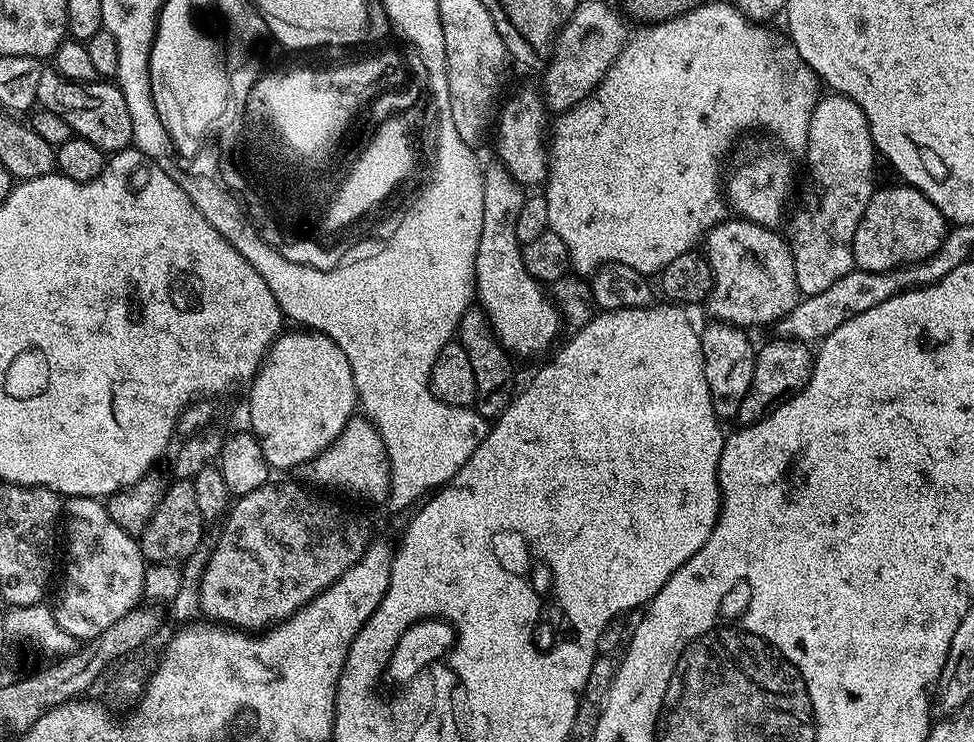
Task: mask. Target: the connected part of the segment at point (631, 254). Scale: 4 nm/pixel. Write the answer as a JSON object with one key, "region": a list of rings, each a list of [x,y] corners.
{"region":[[[700,2],[695,8],[683,12],[673,20],[662,20],[641,28],[644,29],[637,36],[635,33],[624,45],[624,49],[616,55],[616,60],[602,78],[600,85],[581,104],[576,104],[567,112],[557,115],[556,125],[554,120],[550,128],[548,175],[542,188],[542,195],[546,198],[548,227],[554,234],[558,234],[558,238],[562,238],[562,242],[566,242],[572,259],[571,271],[584,278],[591,277],[597,269],[608,263],[621,263],[632,266],[641,273],[658,274],[667,264],[674,262],[678,254],[693,251],[705,239],[708,229],[715,228],[725,219],[726,196],[722,191],[720,159],[727,154],[728,147],[736,140],[736,135],[754,127],[755,124],[761,124],[766,131],[776,132],[777,138],[790,151],[803,153],[808,147],[812,111],[822,95],[821,81],[816,73],[810,70],[810,66],[806,66],[806,62],[796,53],[795,48],[788,46],[785,47],[785,52],[779,52],[772,45],[771,36],[764,30],[766,28],[749,22],[731,3]]]}

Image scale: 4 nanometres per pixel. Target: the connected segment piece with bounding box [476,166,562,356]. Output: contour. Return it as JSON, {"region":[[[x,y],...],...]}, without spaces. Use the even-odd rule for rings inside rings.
{"region":[[[503,166],[485,169],[484,173],[484,217],[482,218],[482,234],[478,242],[476,255],[476,292],[478,293],[479,307],[484,309],[496,337],[501,346],[509,353],[517,356],[536,356],[539,352],[547,353],[553,347],[552,339],[560,332],[562,315],[560,308],[551,299],[544,297],[545,289],[528,273],[522,262],[520,239],[516,237],[516,219],[518,210],[522,210],[522,202],[526,198],[525,189],[514,179]]]}

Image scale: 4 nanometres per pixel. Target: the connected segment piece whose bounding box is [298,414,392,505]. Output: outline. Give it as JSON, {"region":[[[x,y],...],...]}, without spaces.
{"region":[[[360,414],[353,415],[352,419],[346,422],[342,434],[334,438],[330,447],[322,450],[314,459],[301,464],[298,475],[301,476],[299,476],[301,481],[309,485],[317,484],[317,486],[312,485],[317,489],[337,488],[340,492],[349,492],[352,496],[361,496],[362,499],[369,500],[372,504],[381,505],[388,499],[392,481],[386,446],[371,420]]]}

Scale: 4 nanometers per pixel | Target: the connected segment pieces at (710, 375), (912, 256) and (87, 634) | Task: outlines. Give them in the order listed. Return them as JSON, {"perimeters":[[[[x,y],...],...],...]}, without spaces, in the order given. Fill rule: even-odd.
{"perimeters":[[[[708,322],[700,332],[706,386],[710,386],[712,405],[721,421],[739,417],[740,403],[752,385],[757,349],[748,341],[749,333],[735,324]]],[[[896,182],[893,188],[877,187],[862,214],[862,222],[858,222],[852,243],[852,259],[857,269],[866,272],[889,272],[906,264],[917,264],[920,260],[929,260],[940,249],[949,231],[949,221],[944,219],[938,206],[934,206],[924,192],[919,192],[911,184]]],[[[70,496],[62,506],[66,526],[66,562],[58,600],[53,605],[60,628],[80,642],[101,636],[107,627],[143,599],[147,563],[139,541],[122,530],[97,497]]]]}

